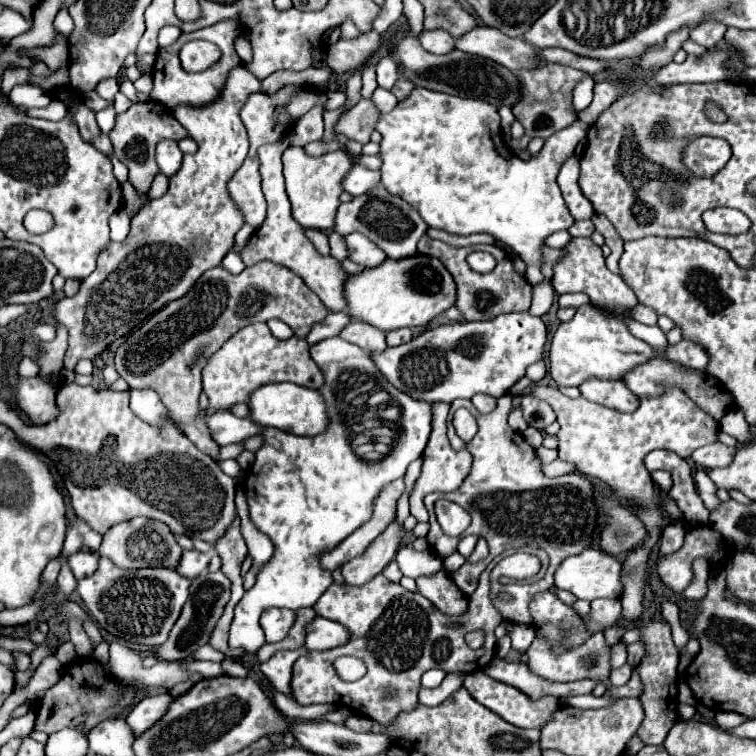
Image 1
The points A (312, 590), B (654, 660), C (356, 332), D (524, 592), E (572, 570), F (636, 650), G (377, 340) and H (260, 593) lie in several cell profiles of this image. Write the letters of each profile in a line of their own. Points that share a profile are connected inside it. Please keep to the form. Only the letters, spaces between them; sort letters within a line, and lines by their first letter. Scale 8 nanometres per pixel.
A H
B
C G
D
E
F

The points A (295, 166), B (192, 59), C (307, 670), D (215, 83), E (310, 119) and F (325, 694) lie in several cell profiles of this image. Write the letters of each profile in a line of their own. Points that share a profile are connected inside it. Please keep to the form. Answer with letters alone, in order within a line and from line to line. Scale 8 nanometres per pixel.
A
B
C F
D
E

